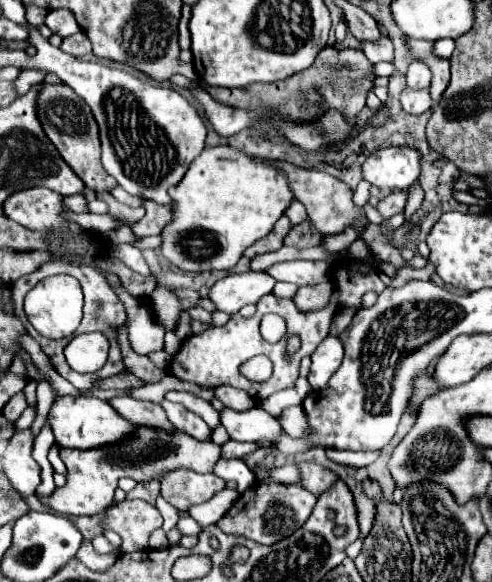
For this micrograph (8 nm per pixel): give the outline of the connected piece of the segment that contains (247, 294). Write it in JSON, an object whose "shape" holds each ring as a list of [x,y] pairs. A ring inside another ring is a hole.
{"shape":[[[245,271],[233,273],[217,281],[211,291],[209,299],[215,303],[217,311],[223,313],[237,313],[247,303],[257,303],[263,295],[271,293],[275,279],[265,271]]]}

